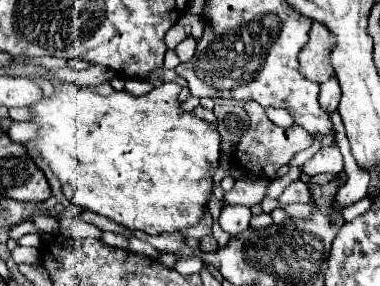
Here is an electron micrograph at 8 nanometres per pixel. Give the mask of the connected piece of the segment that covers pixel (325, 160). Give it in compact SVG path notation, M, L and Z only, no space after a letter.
M335 144L321 148L305 166L303 166L303 174L307 176L315 176L321 172L335 172L339 174L343 170L343 156L339 152L339 148Z

